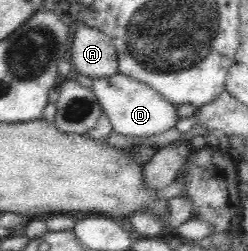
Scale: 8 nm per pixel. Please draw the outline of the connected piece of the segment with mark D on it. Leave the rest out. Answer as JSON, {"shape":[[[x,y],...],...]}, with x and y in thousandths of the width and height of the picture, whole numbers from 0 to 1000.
{"shape":[[[496,291],[395,315],[371,311],[371,327],[363,355],[383,371],[387,398],[399,402],[415,454],[431,458],[464,530],[593,550],[706,506],[722,466],[702,418],[661,398],[625,355],[593,335]]]}

